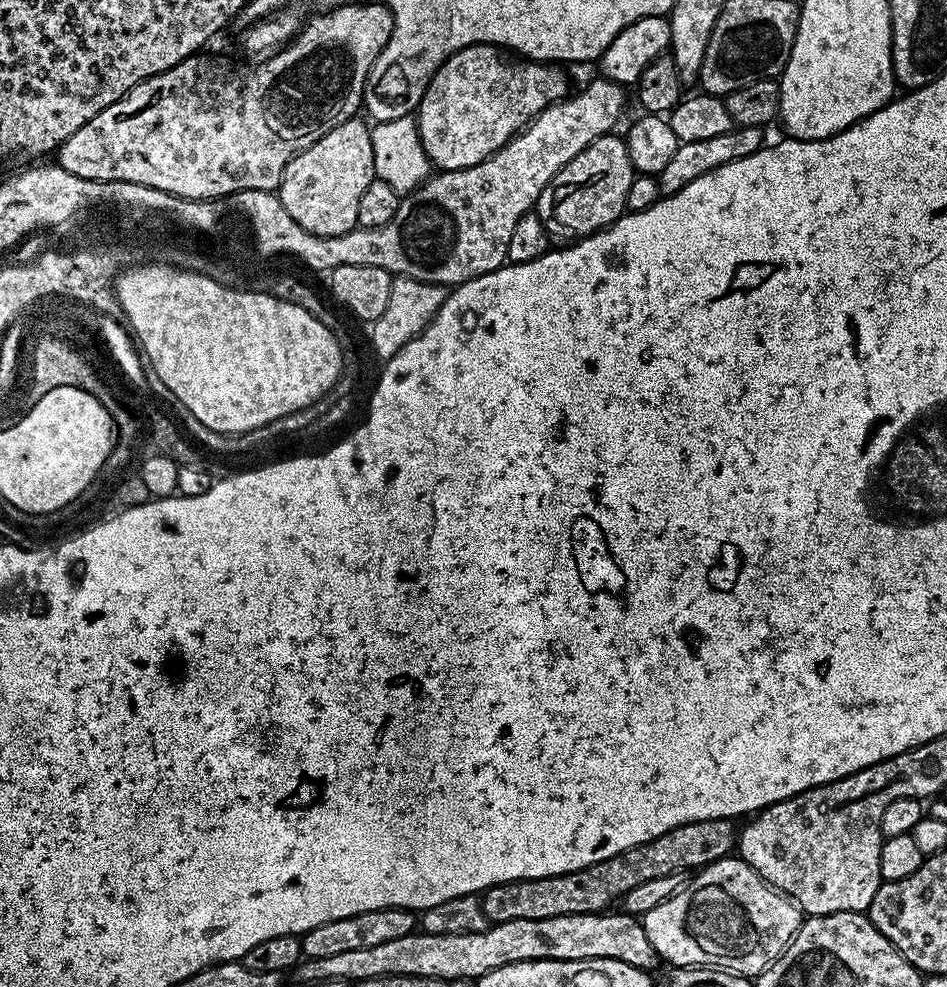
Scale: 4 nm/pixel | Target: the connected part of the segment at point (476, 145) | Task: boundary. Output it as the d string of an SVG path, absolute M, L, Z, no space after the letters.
M495 44L466 46L449 60L445 60L444 65L433 74L432 81L426 86L414 119L422 150L435 167L437 164L437 169L453 172L478 166L478 162L490 158L499 148L506 147L513 136L527 128L543 108L559 104L569 95L568 76L560 69L563 67L552 62L537 62L527 58L507 60L503 54L505 55Z

